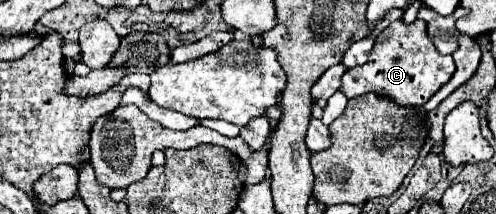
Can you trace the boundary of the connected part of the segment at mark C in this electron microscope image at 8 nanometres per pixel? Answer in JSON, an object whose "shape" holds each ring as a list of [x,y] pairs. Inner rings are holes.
{"shape":[[[416,19],[406,25],[402,21],[394,21],[386,27],[374,43],[368,61],[360,67],[348,69],[342,77],[342,93],[346,97],[360,97],[364,93],[378,93],[394,99],[398,105],[420,107],[424,105],[450,77],[454,75],[454,59],[452,55],[440,55],[426,37],[426,23]]]}

